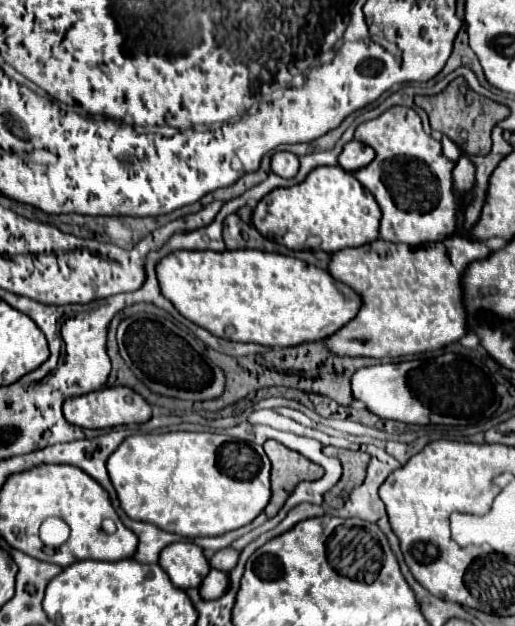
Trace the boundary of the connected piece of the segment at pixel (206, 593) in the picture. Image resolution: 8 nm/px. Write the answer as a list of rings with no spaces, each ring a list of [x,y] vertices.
[[[210,571],[206,575],[206,579],[202,581],[202,587],[200,587],[200,595],[202,599],[218,599],[224,595],[228,587],[228,573],[224,571]]]

